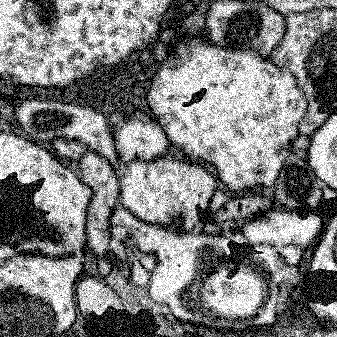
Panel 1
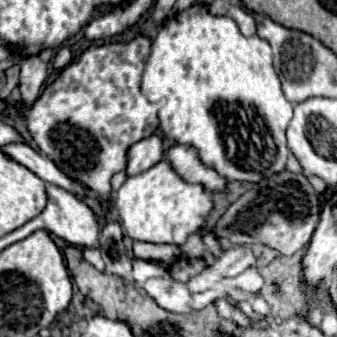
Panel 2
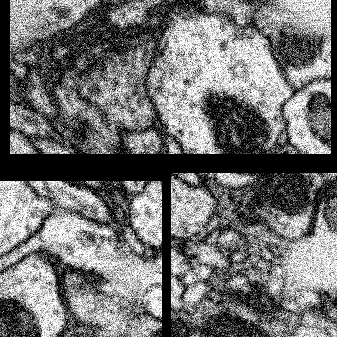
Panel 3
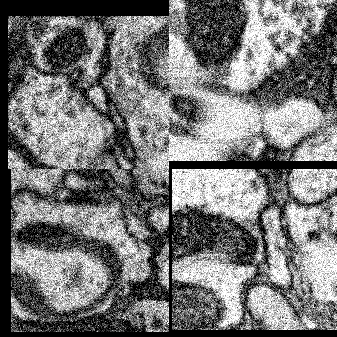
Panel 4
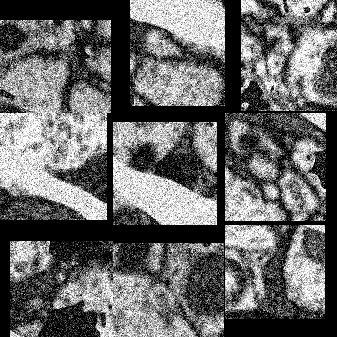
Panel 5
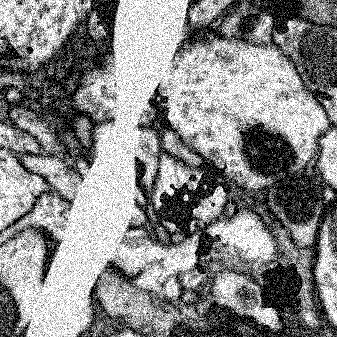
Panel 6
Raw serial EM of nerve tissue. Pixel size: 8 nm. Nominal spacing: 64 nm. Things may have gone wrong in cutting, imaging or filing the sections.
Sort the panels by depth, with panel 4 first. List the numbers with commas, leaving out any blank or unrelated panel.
4, 1, 5, 6, 3, 2

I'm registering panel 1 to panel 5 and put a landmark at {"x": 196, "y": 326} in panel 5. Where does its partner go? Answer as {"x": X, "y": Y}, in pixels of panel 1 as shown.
{"x": 307, "y": 96}

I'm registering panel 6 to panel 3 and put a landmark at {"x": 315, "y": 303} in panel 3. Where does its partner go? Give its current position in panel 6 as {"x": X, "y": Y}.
{"x": 322, "y": 326}

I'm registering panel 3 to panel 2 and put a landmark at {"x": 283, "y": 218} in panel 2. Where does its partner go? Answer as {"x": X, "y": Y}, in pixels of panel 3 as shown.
{"x": 280, "y": 211}

